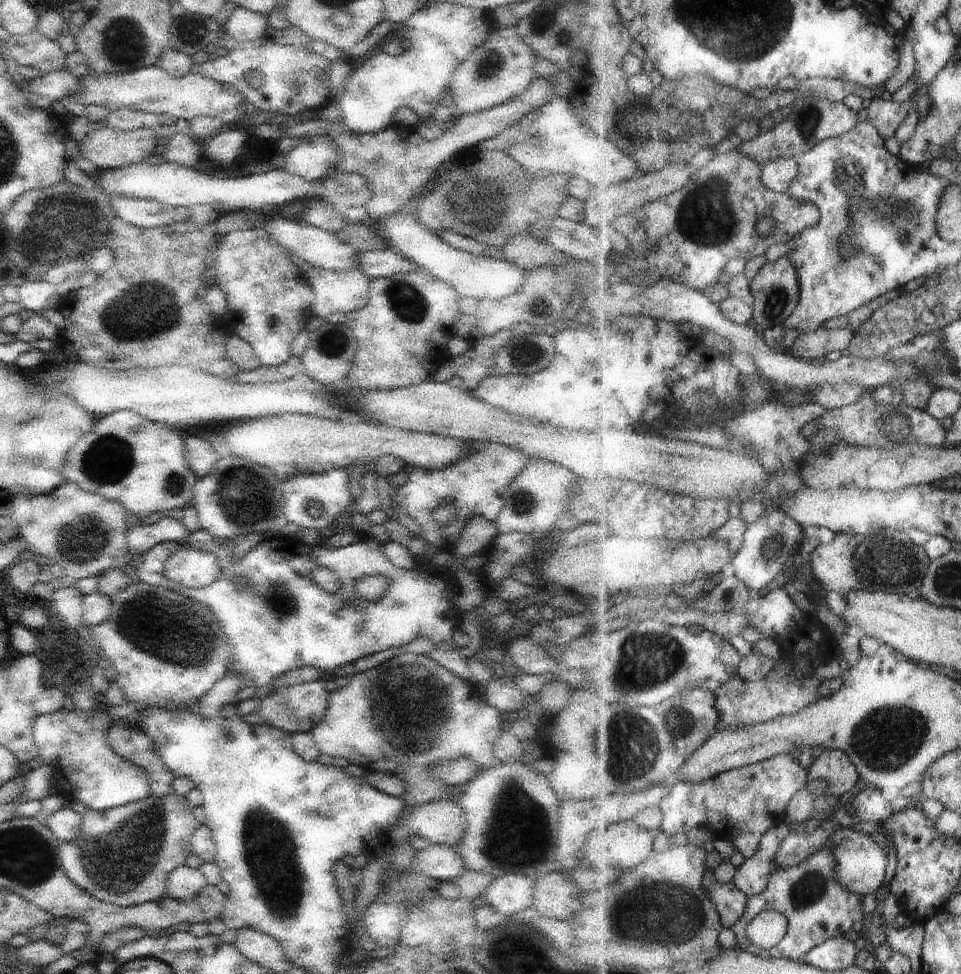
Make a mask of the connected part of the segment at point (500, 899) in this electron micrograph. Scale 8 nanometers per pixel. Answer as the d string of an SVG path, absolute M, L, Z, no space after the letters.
M519 873L496 877L486 890L486 901L506 919L533 905L534 878Z

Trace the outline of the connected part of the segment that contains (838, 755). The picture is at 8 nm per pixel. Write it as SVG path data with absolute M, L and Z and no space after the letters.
M826 750L809 769L808 788L816 797L842 796L858 786L861 772L842 750Z

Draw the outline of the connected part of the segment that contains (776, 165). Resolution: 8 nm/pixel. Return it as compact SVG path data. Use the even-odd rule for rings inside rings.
M796 157L778 158L762 166L764 186L778 193L786 193L792 186L796 176L800 174L800 166Z

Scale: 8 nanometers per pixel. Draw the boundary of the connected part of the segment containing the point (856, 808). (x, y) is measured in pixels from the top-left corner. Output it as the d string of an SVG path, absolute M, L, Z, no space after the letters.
M871 786L856 796L852 810L861 821L874 820L880 824L884 824L895 814L892 802L888 802L880 790Z

